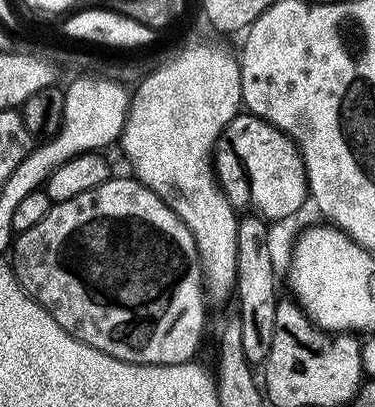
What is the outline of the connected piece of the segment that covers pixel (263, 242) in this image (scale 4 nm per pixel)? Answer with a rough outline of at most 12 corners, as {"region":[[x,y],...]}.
{"region":[[262,218],[237,222],[236,316],[243,355],[264,366],[277,269]]}

